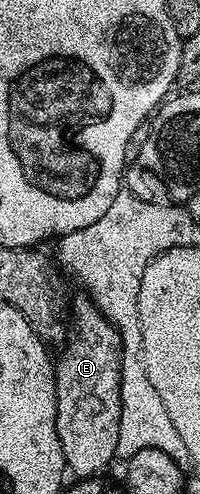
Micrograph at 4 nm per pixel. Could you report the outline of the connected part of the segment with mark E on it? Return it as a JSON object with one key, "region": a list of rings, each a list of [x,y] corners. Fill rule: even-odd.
{"region":[[[82,294],[82,297],[74,304],[74,324],[78,327],[78,333],[71,335],[65,341],[64,347],[61,349],[62,357],[57,357],[54,364],[54,385],[56,386],[56,434],[60,438],[60,446],[62,453],[66,459],[67,469],[72,473],[75,472],[75,477],[78,478],[94,478],[102,472],[110,464],[110,459],[115,459],[118,456],[118,439],[120,438],[120,374],[122,373],[122,339],[116,329],[106,320],[106,315],[94,305],[93,300],[89,295]]]}

